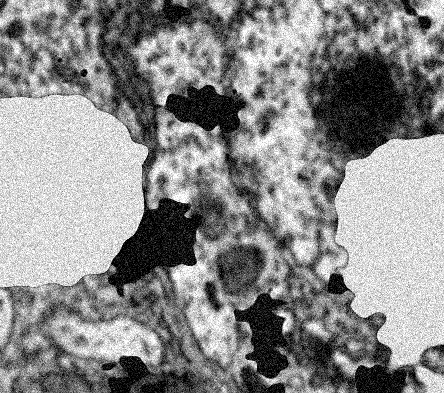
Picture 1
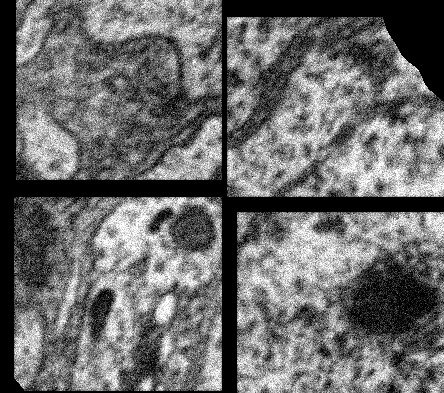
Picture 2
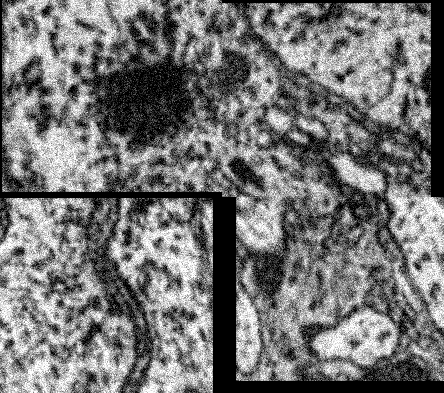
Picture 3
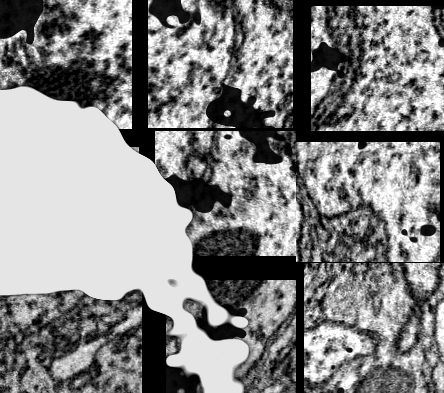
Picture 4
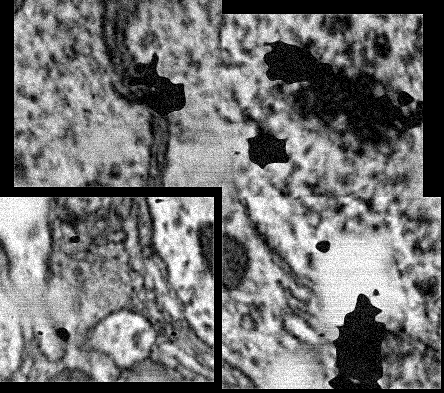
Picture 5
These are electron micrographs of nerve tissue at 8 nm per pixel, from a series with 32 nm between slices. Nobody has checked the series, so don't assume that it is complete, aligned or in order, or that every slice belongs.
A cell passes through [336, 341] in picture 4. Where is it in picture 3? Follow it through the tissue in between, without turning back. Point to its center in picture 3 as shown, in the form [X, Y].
[371, 337]

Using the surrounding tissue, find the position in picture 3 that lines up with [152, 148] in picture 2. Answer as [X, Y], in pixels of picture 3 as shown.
[383, 242]

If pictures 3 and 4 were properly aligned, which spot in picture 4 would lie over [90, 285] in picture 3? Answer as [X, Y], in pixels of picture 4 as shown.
[356, 92]

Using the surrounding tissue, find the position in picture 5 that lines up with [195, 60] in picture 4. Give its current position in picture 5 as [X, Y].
[232, 78]

